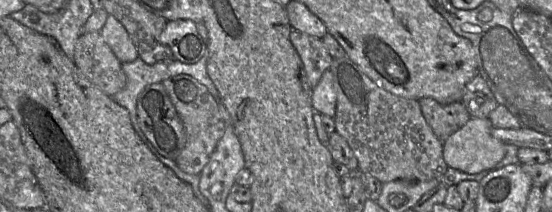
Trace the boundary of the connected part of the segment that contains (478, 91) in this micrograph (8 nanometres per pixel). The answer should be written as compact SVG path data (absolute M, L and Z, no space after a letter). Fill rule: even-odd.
M480 74L467 83L461 103L472 118L488 118L499 105L488 82Z

